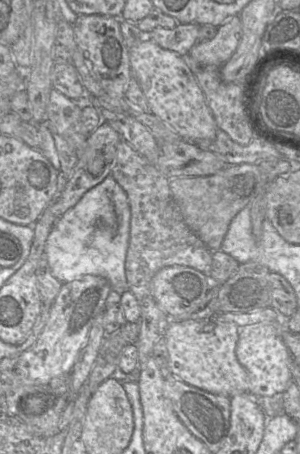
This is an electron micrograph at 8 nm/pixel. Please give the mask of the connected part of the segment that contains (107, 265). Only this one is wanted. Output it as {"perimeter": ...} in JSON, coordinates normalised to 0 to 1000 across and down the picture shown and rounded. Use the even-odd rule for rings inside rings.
{"perimeter":[[[363,383],[297,416],[187,487],[150,537],[170,604],[207,623],[283,606],[337,608],[393,645],[423,639],[417,570],[433,522],[437,463],[413,416]]]}

